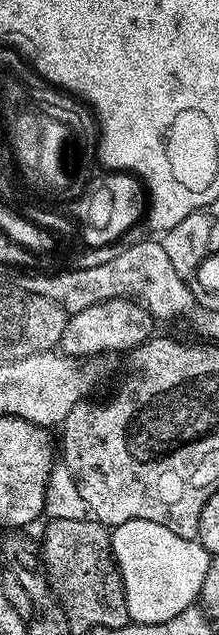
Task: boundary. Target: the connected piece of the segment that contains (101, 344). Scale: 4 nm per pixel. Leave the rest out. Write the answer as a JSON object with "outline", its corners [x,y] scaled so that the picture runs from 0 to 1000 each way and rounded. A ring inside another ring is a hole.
{"outline":[[[616,469],[466,472],[365,491],[311,496],[265,546],[288,559],[347,564],[461,559],[470,554],[580,557],[694,528],[699,499]]]}

